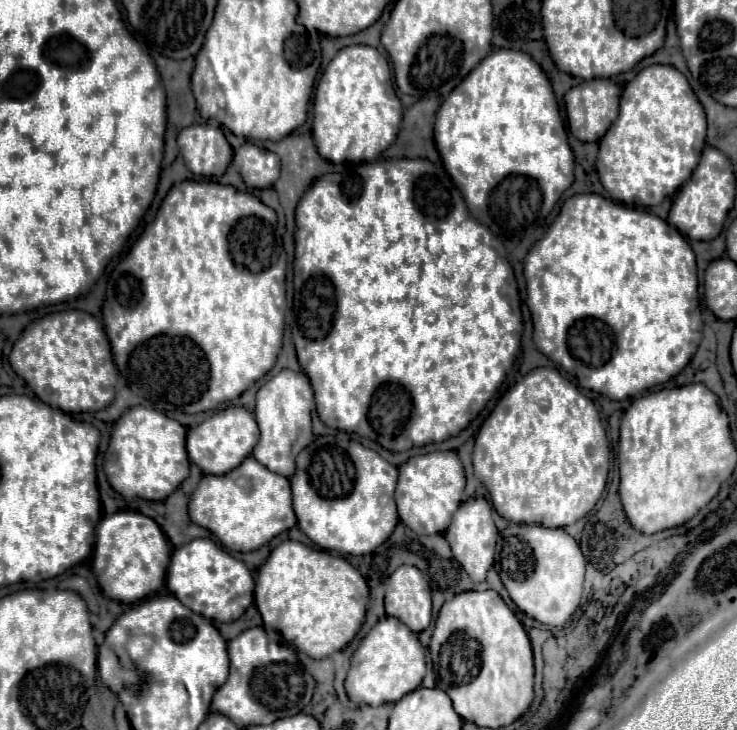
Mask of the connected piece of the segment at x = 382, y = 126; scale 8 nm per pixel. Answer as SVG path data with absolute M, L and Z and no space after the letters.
M369 45L343 47L333 57L333 61L327 65L327 69L323 71L317 91L315 91L313 139L315 139L317 151L323 159L327 159L331 163L375 161L395 141L399 123L401 123L401 115L403 115L401 101L397 97L393 101L393 79L391 79L389 61L377 49L373 49Z

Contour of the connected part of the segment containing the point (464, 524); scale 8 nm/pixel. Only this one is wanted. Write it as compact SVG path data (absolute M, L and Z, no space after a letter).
M475 497L467 499L461 503L457 513L453 515L453 521L449 529L445 531L445 539L453 551L453 557L457 563L463 567L463 571L473 579L473 581L483 581L487 571L493 565L495 557L495 543L497 543L497 527L491 517L491 505L487 503L485 497Z

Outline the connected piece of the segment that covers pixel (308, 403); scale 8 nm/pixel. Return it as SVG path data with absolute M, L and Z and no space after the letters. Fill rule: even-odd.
M283 369L269 379L259 391L255 401L255 419L261 431L259 443L253 449L253 457L271 469L273 473L291 477L295 471L295 455L303 449L303 443L311 437L311 409L315 407L313 389L305 373ZM305 437L305 439L303 439Z

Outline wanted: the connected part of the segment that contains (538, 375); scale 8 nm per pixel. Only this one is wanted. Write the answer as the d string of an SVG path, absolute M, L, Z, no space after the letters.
M539 367L513 385L481 425L473 449L475 477L487 487L493 507L513 523L567 527L585 517L601 497L609 471L609 449L601 417L587 399L557 369Z

